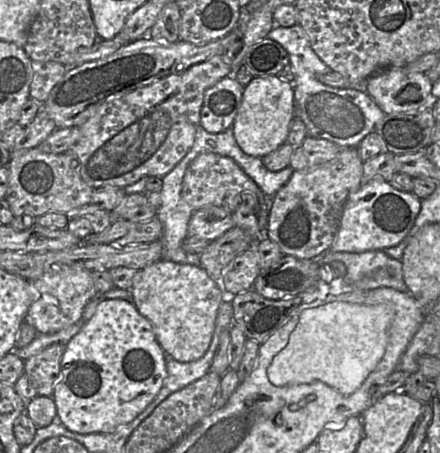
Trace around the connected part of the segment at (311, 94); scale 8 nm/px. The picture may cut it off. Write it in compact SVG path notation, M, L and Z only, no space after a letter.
M297 24L291 27L274 25L266 38L278 42L288 53L289 66L294 74L295 117L299 118L304 123L307 130L307 137L329 140L341 148L358 148L363 138L374 131L376 124L381 121L386 114L364 91L333 88L318 81L318 75L333 71L313 51L307 34L300 25Z

